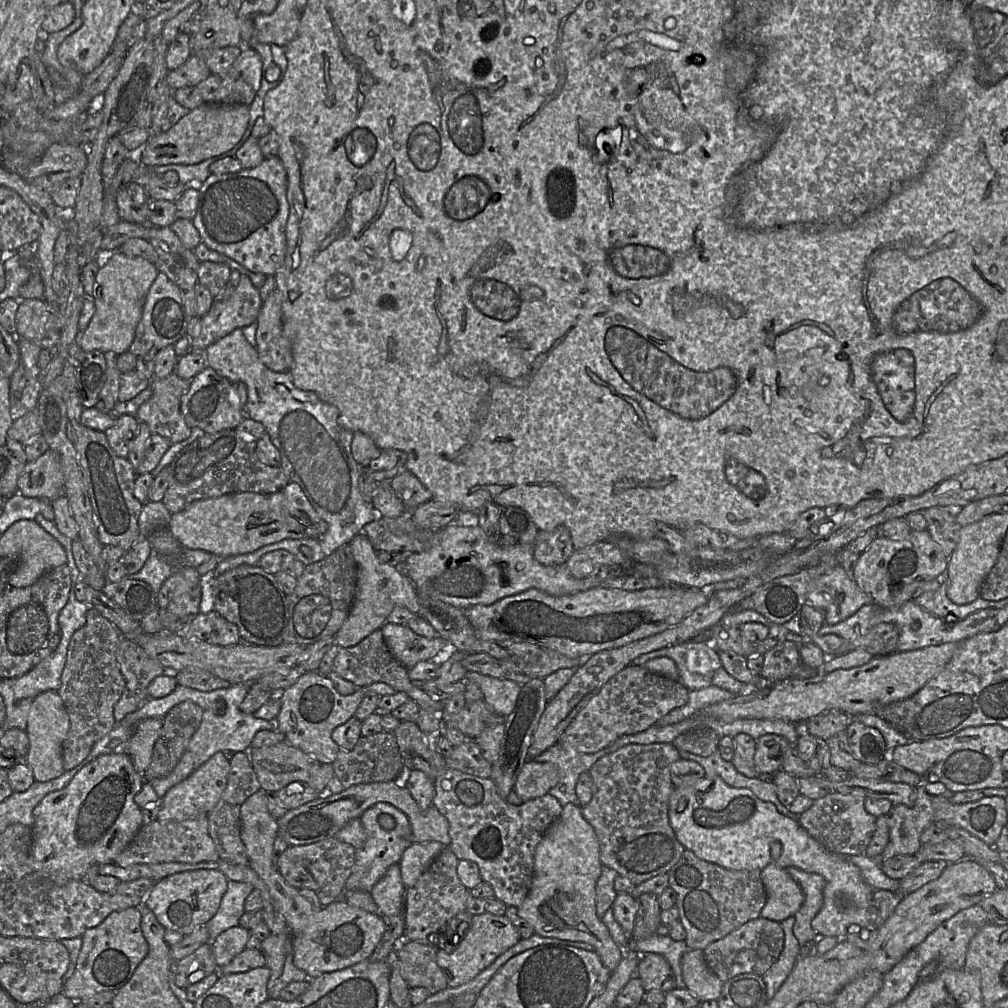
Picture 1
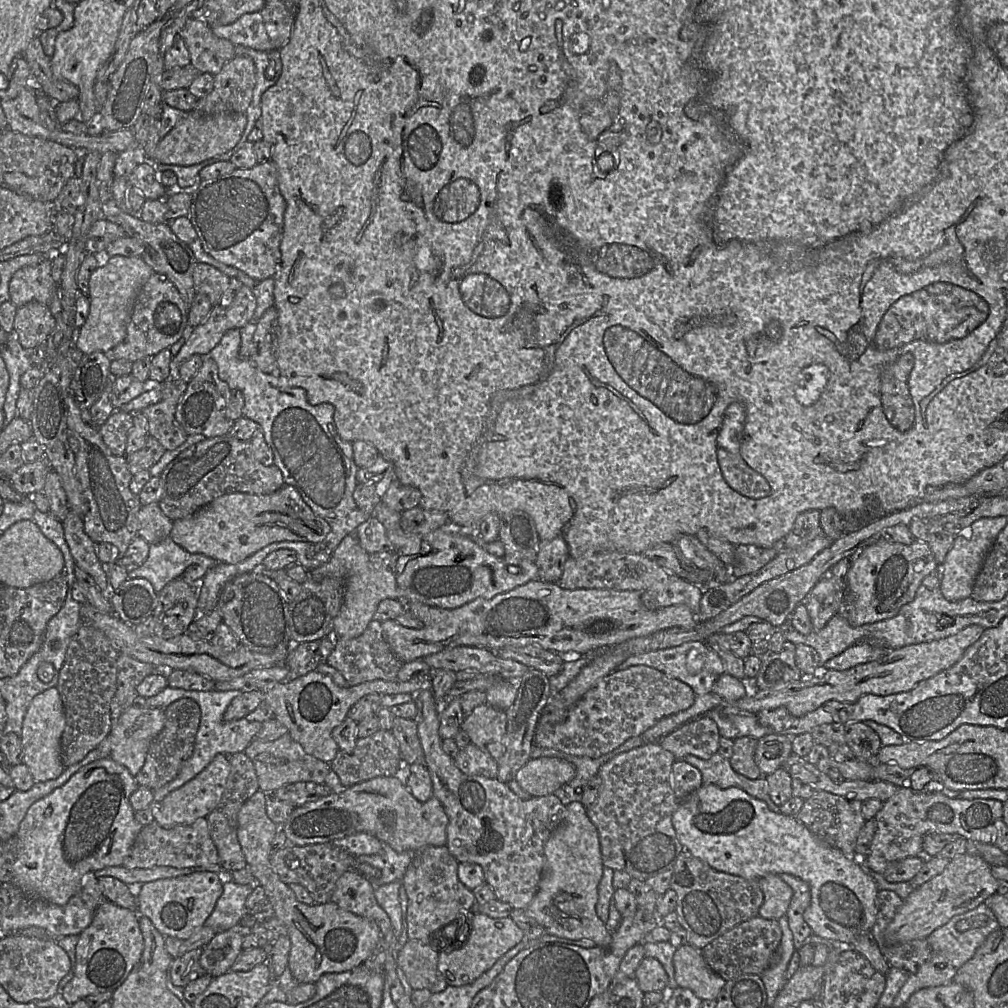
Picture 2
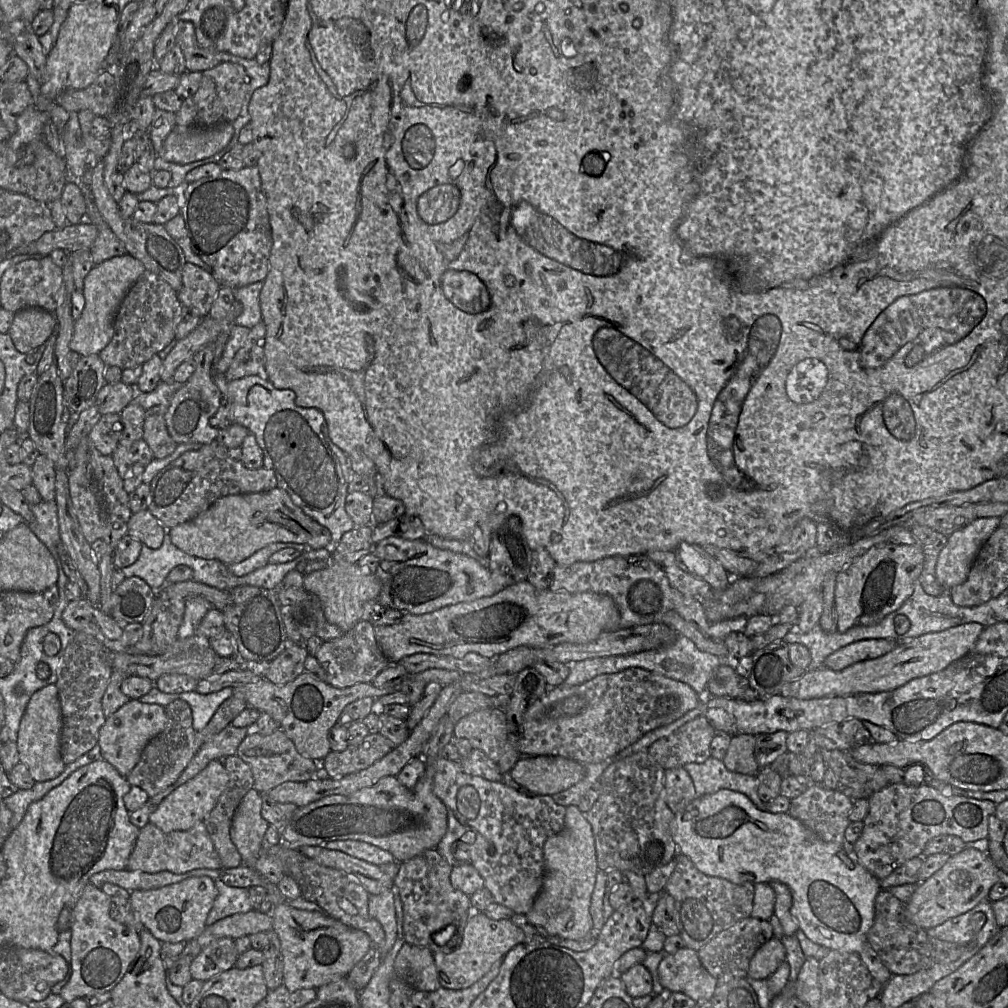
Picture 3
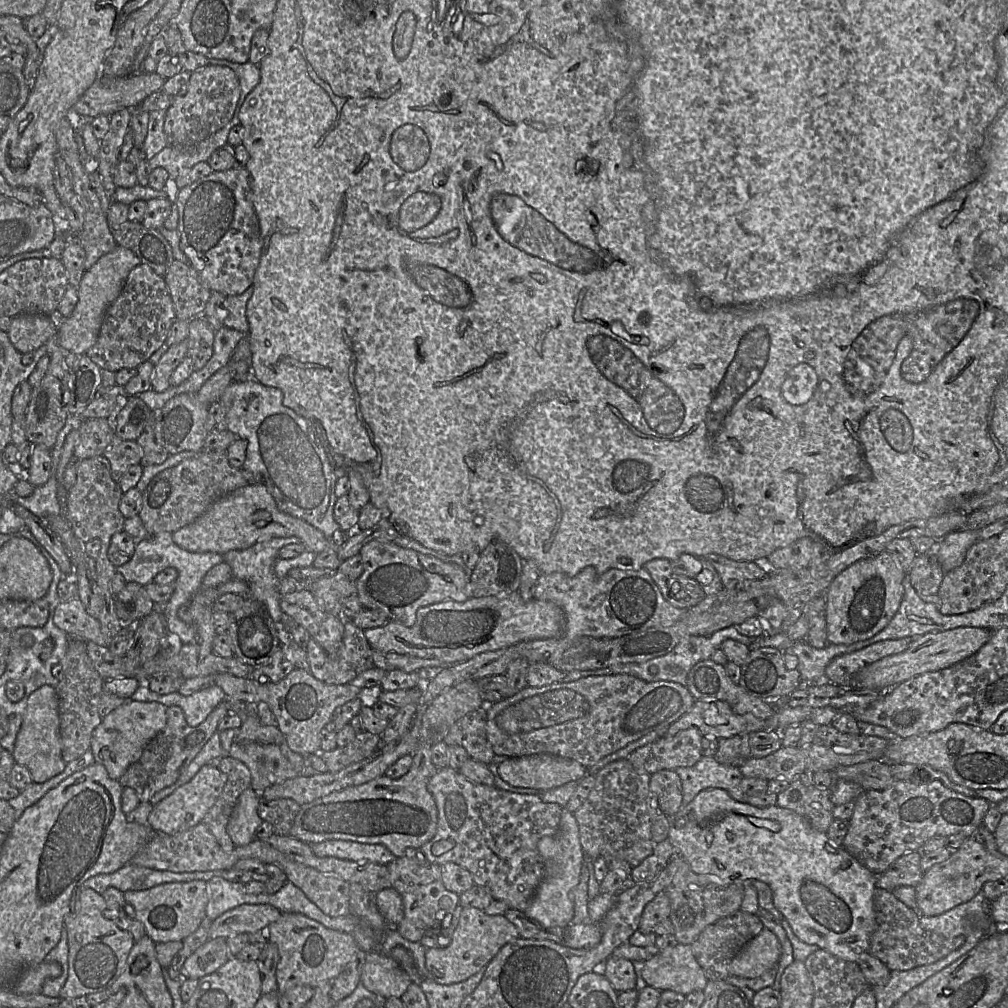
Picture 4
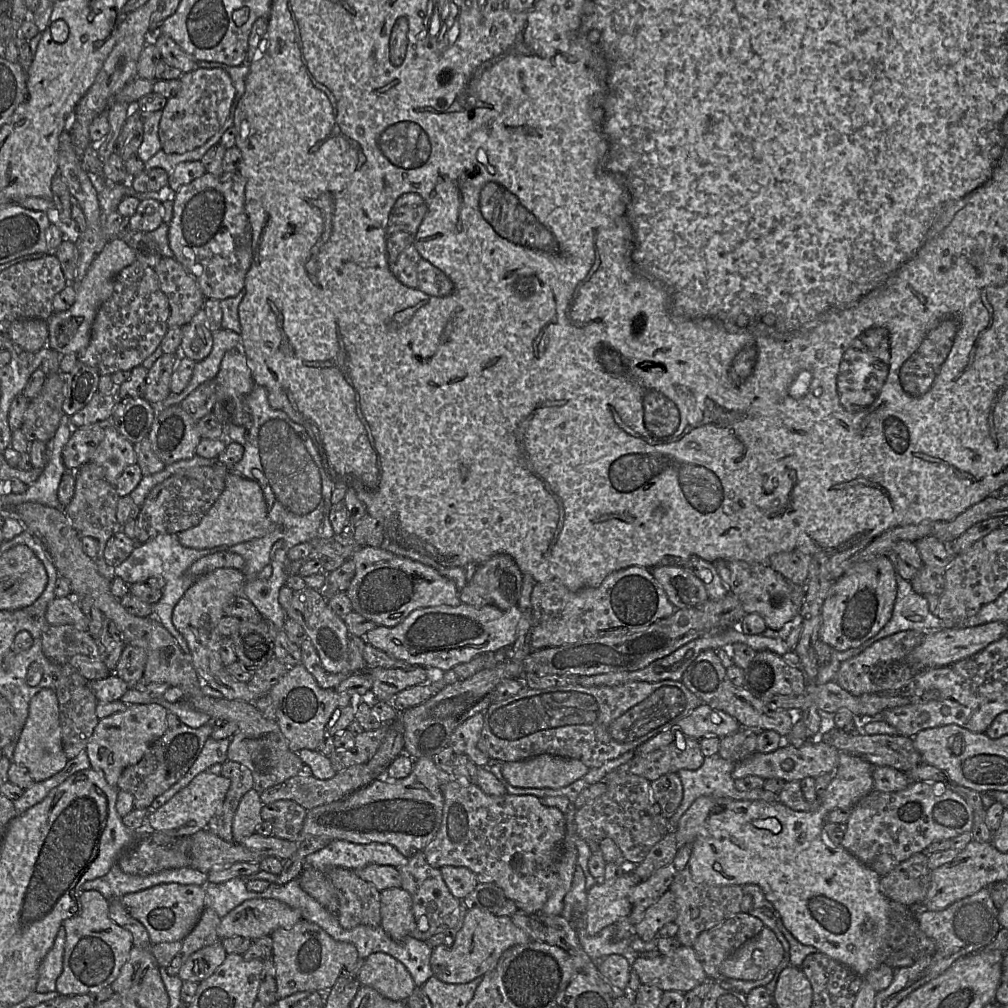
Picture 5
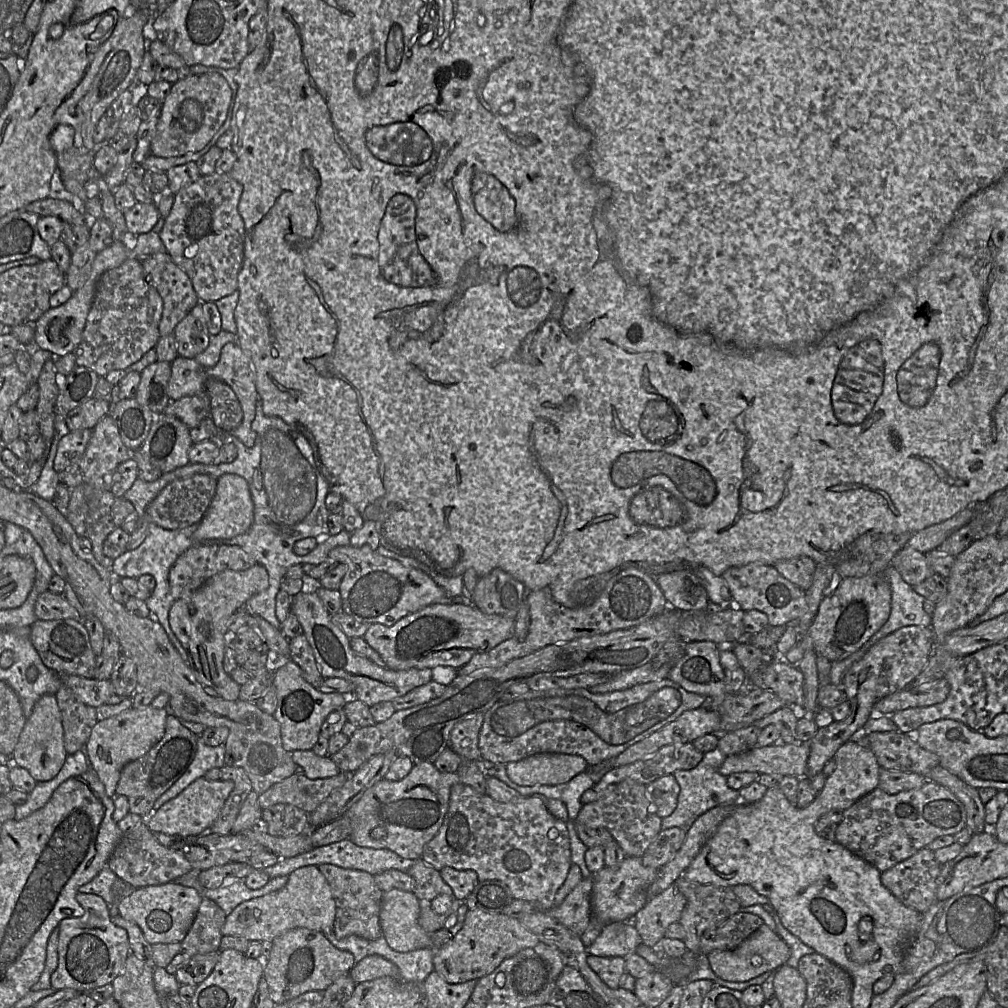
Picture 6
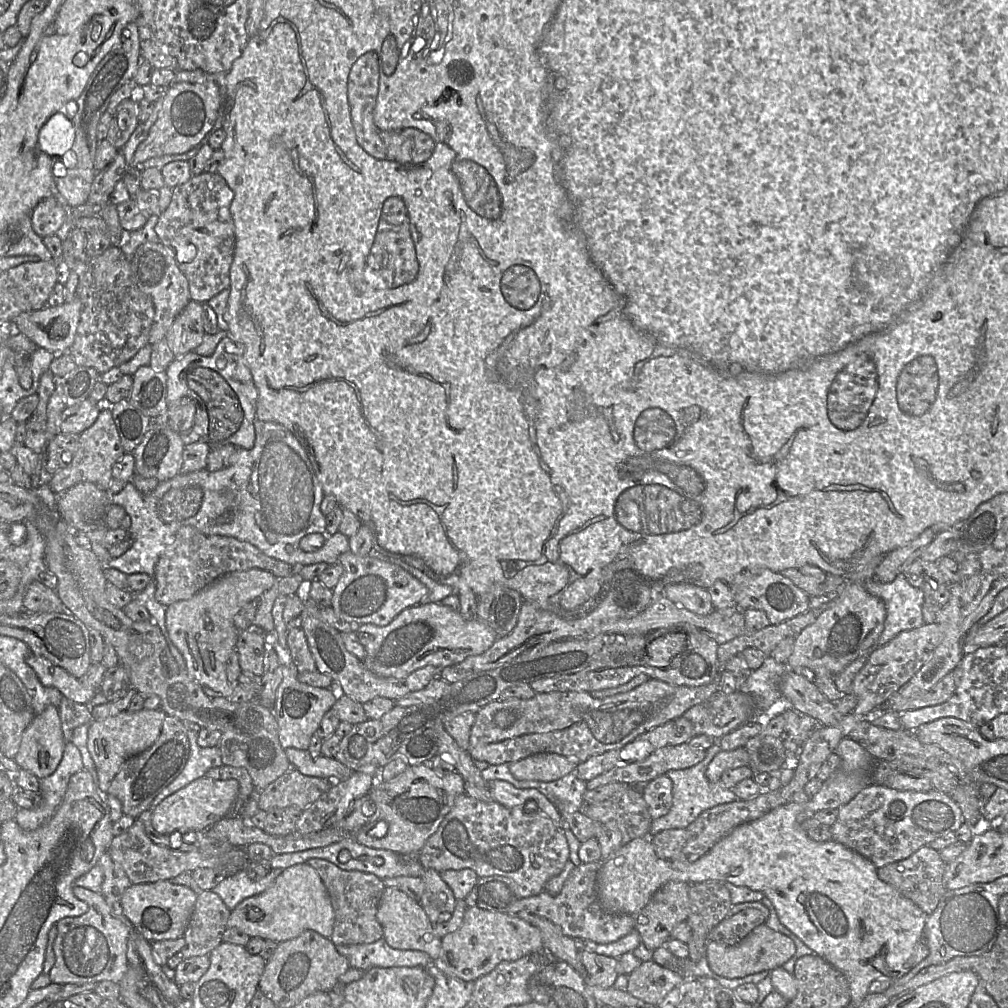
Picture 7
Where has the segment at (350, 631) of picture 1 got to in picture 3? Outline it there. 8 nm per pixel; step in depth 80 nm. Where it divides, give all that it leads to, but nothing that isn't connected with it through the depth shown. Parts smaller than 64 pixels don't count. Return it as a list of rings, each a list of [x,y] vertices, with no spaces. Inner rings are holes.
[[[343,560],[333,561],[328,567],[305,575],[303,587],[319,597],[327,622],[338,626],[343,632],[362,620],[364,603],[377,600],[381,588],[375,573],[368,567],[360,567],[357,563]]]

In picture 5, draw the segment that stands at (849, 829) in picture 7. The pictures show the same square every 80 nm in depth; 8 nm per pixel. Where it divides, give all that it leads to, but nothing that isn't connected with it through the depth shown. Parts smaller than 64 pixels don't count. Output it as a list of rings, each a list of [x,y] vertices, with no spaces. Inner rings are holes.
[[[912,782],[897,792],[885,793],[873,789],[851,809],[846,826],[841,846],[883,876],[913,854],[925,852],[937,840],[970,833],[973,810],[942,782]]]

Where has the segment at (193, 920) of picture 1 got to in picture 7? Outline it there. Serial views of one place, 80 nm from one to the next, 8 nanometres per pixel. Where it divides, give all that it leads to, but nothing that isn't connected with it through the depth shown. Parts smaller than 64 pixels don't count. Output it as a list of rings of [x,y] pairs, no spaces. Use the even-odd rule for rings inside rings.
[[[169,880],[131,884],[123,893],[121,907],[131,930],[138,932],[148,942],[182,937],[194,909],[197,894],[189,887]]]

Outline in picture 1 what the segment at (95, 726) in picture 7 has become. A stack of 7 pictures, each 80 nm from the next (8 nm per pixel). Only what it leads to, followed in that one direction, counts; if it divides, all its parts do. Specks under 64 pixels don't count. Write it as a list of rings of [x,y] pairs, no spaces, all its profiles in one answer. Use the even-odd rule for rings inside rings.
[[[148,718],[136,726],[130,740],[126,743],[124,753],[128,754],[137,772],[143,774],[151,762],[153,747],[158,739],[163,719]]]

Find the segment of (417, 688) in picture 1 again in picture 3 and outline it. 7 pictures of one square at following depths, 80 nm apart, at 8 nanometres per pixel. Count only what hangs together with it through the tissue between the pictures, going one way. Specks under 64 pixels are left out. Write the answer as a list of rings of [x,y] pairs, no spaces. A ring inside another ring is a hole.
[[[360,620],[340,637],[323,642],[314,655],[321,666],[319,672],[315,674],[324,682],[337,688],[345,688],[359,683],[371,683],[379,673],[390,665],[389,659],[376,640],[375,627],[368,620]]]

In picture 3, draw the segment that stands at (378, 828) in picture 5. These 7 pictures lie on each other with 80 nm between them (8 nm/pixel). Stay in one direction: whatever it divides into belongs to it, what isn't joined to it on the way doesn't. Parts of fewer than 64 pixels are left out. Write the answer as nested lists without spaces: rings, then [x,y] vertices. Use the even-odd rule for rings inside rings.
[[[444,716],[430,739],[425,743],[421,757],[426,765],[424,775],[417,784],[409,789],[396,776],[380,778],[371,786],[360,788],[346,795],[330,795],[298,808],[281,835],[282,843],[291,847],[321,846],[337,840],[359,840],[375,845],[390,852],[395,861],[401,863],[414,858],[426,849],[436,848],[447,831],[447,809],[443,802],[433,793],[433,776],[438,746],[447,745],[454,737],[457,722]]]

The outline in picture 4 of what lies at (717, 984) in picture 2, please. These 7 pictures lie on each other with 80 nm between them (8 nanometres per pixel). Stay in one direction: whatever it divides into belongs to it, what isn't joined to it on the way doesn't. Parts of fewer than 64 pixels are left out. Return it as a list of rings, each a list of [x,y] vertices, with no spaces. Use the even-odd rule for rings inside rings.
[[[680,944],[654,953],[645,961],[642,977],[648,986],[688,995],[704,990],[708,978],[696,960],[691,945]]]

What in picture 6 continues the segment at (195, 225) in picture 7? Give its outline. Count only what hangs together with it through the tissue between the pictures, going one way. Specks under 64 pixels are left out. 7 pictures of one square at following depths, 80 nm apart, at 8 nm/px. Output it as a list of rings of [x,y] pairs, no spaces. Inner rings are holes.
[[[212,173],[209,175],[201,175],[195,182],[192,182],[181,189],[174,195],[174,202],[169,215],[164,219],[164,225],[159,233],[159,237],[162,240],[168,254],[171,256],[174,263],[182,269],[190,278],[193,288],[197,294],[200,302],[216,302],[217,300],[232,294],[238,287],[238,274],[243,263],[243,251],[244,251],[244,238],[245,228],[244,221],[238,212],[238,203],[241,197],[243,187],[242,185],[233,179],[229,173]]]

